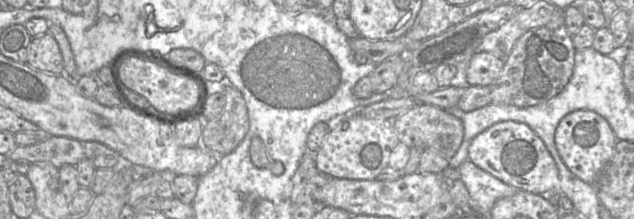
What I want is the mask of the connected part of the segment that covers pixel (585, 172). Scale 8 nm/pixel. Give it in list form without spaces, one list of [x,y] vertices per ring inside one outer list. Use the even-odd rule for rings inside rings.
[[[576,110],[561,119],[554,136],[557,151],[567,168],[580,180],[595,185],[600,173],[610,161],[617,138],[601,115],[590,110]]]

